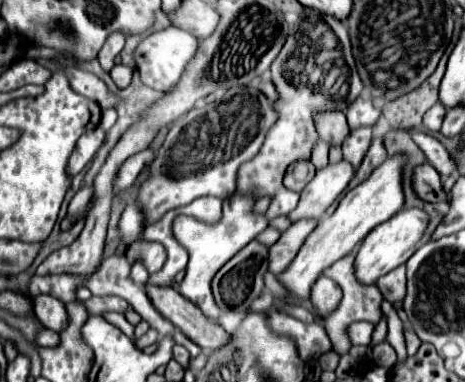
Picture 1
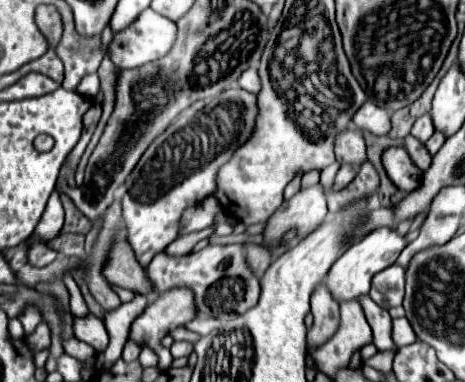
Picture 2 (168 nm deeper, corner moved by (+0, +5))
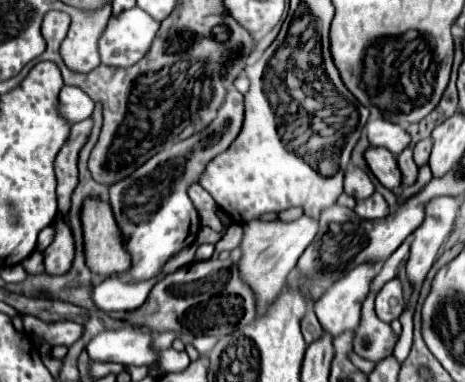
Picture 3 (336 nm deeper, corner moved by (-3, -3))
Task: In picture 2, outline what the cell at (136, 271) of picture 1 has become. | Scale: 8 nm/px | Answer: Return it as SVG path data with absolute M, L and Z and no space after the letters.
M235 88L223 92L209 114L197 114L185 128L171 124L151 142L137 168L125 180L127 192L123 196L127 242L143 268L157 252L165 250L177 238L181 212L217 190L219 168L253 136L257 116L257 96L243 88Z

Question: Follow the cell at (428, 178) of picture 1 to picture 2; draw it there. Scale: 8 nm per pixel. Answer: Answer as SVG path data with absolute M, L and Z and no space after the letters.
M387 148L383 152L383 166L399 190L413 192L421 186L423 172L413 164L405 148Z

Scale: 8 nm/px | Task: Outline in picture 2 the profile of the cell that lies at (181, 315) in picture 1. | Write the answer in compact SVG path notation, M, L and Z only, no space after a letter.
M127 240L113 244L113 250L109 254L109 262L103 274L111 280L111 284L127 288L135 294L149 294L153 290L153 284L147 272L135 260Z

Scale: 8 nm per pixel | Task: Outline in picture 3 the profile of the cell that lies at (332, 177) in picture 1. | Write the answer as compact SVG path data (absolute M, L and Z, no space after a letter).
M300 216L298 220L288 222L288 224L278 222L278 220L272 220L272 222L250 220L242 224L242 230L244 230L244 236L240 242L242 258L238 262L240 278L254 292L256 310L258 310L258 316L262 316L284 290L288 276L296 268L300 254L306 250L310 240L314 240L318 232L318 222L310 220L308 216Z

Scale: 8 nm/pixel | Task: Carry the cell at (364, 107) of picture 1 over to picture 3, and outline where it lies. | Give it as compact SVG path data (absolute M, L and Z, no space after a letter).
M370 120L366 128L372 146L388 148L392 154L400 154L410 146L410 134L398 124L392 124L388 120Z

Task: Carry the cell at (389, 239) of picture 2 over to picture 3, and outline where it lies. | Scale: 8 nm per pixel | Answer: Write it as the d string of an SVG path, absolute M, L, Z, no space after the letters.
M362 264L350 270L342 280L336 280L326 294L314 302L314 312L332 338L356 330L360 322L360 306L370 292L370 280L376 272L376 266Z

